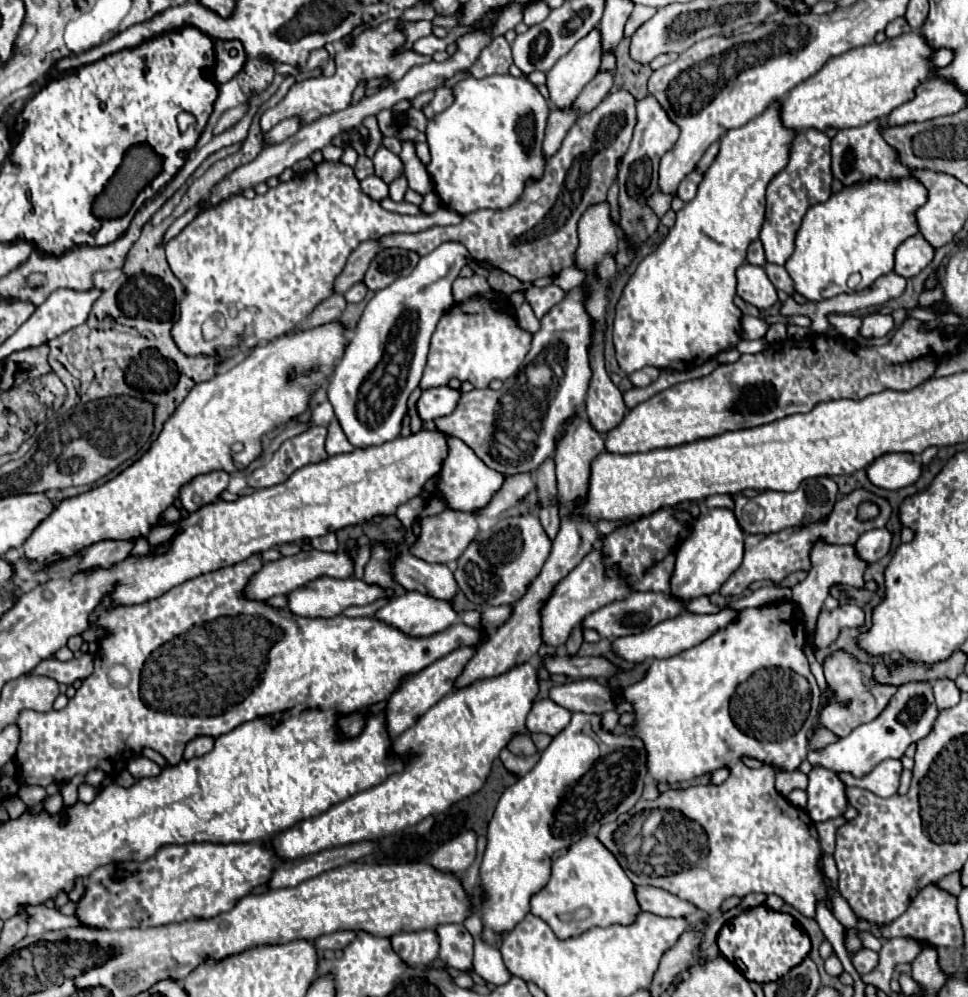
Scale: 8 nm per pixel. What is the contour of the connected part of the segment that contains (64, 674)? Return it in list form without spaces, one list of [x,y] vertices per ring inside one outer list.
[[[83,655],[79,659],[71,659],[71,661],[59,661],[55,657],[41,661],[31,673],[35,675],[47,675],[51,679],[55,679],[57,683],[65,683],[65,685],[73,685],[73,681],[77,679],[87,679],[93,671],[93,657],[91,655]]]

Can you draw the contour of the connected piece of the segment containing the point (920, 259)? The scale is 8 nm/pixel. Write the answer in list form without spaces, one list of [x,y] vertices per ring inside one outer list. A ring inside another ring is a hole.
[[[917,233],[897,247],[893,271],[901,277],[915,277],[931,261],[933,261],[933,247]]]

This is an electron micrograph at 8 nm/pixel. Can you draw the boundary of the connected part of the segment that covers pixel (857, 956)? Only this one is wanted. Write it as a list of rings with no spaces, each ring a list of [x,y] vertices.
[[[861,947],[857,953],[851,953],[849,957],[851,957],[851,963],[853,963],[853,967],[857,969],[859,975],[873,971],[875,965],[877,965],[877,959],[879,959],[877,953],[867,949],[867,947]]]

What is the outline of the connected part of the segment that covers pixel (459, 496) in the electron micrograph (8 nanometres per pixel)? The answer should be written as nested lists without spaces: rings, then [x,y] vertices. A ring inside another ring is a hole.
[[[451,437],[451,455],[447,457],[447,463],[443,463],[443,471],[439,475],[433,495],[443,499],[447,509],[477,513],[479,509],[485,509],[491,503],[493,495],[503,487],[503,481],[505,481],[503,473],[487,467],[471,447],[467,447],[461,439]]]

